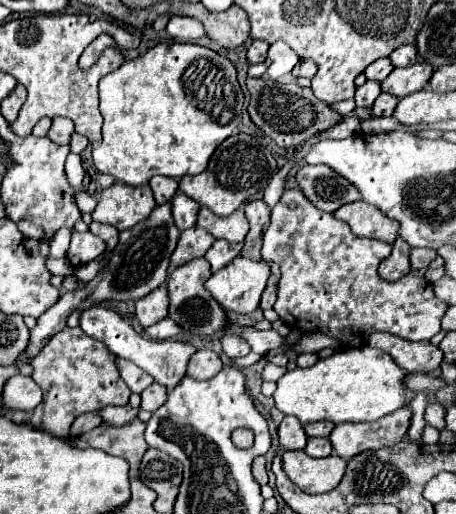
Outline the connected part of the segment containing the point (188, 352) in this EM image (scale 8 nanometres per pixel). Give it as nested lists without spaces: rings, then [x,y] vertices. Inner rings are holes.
[[[99,305],[80,314],[80,328],[88,336],[104,342],[108,346],[108,350],[112,354],[116,354],[118,358],[126,358],[126,360],[132,360],[134,364],[138,364],[158,384],[166,386],[168,390],[172,390],[172,388],[176,388],[180,384],[180,378],[184,378],[184,374],[186,374],[188,360],[196,352],[196,348],[192,344],[184,344],[184,342],[178,342],[178,340],[150,340],[150,338],[146,340],[130,326],[130,322],[126,322],[114,310]]]

